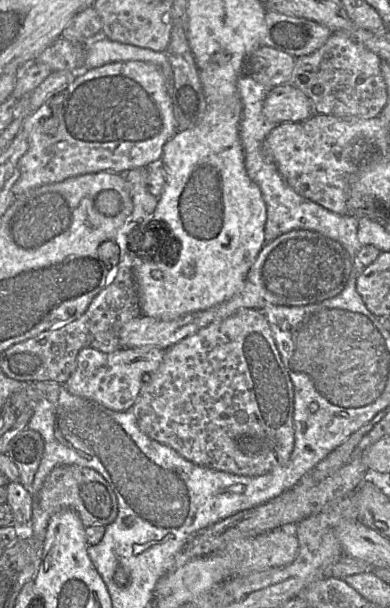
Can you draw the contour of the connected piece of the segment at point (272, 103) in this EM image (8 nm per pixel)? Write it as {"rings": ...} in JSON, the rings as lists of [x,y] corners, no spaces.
{"rings":[[[290,83],[269,90],[263,111],[274,124],[303,121],[316,113],[306,94]]]}

